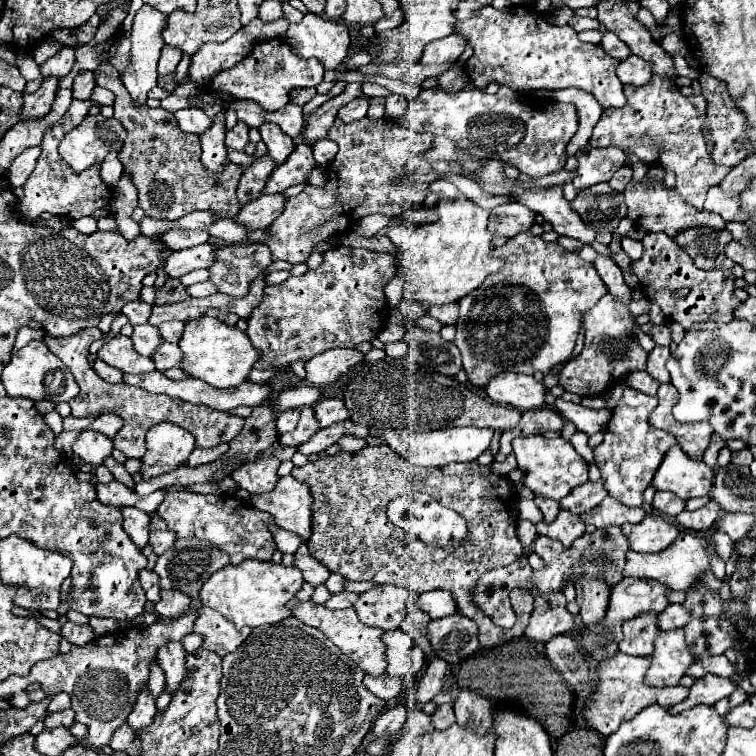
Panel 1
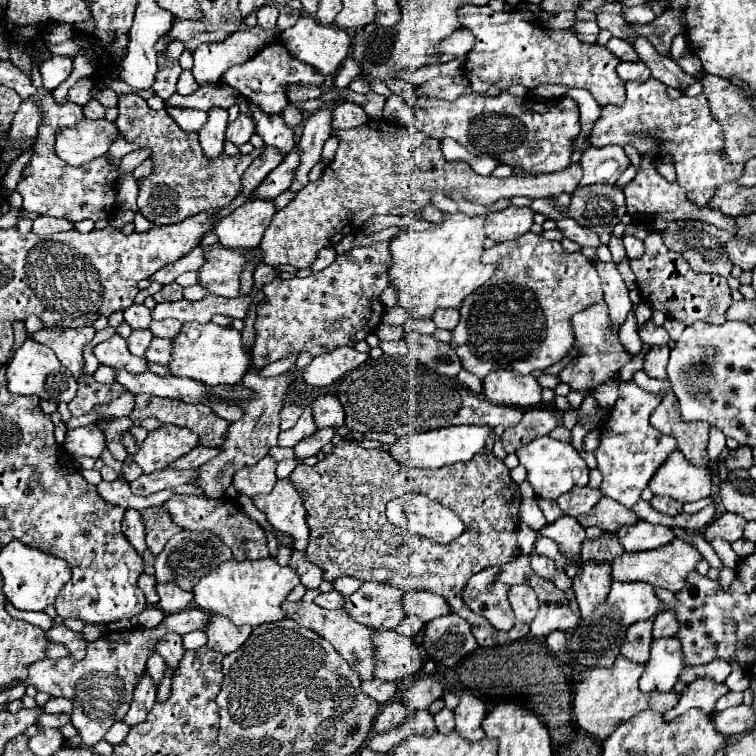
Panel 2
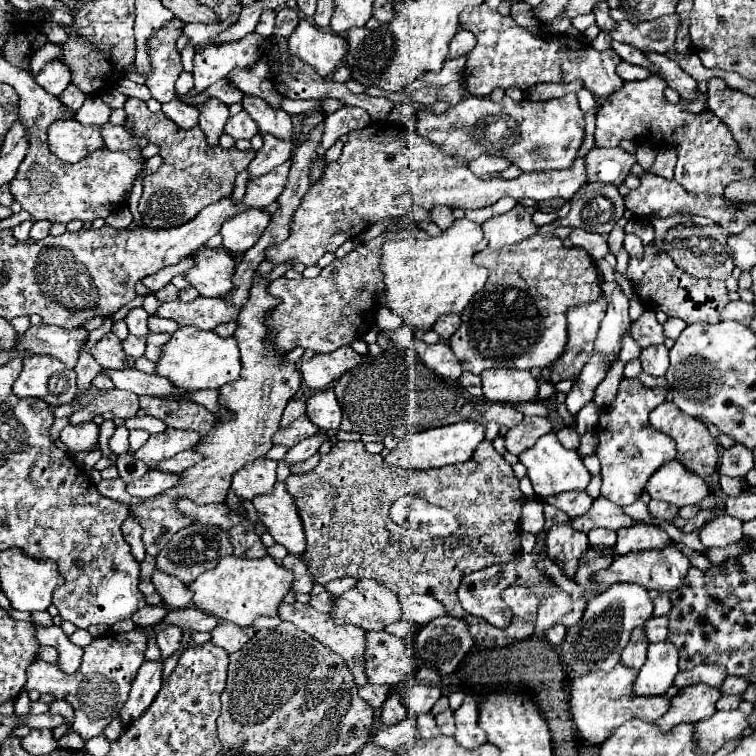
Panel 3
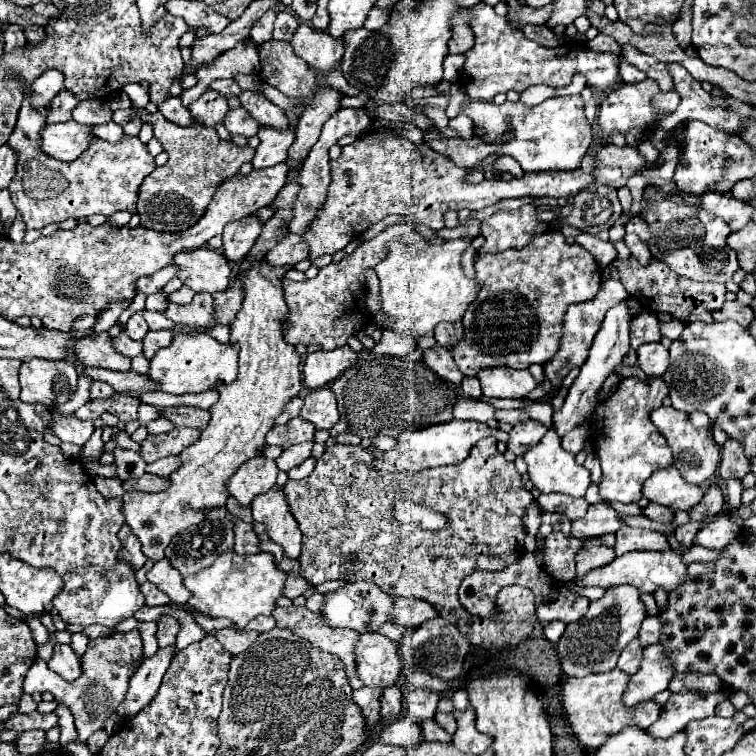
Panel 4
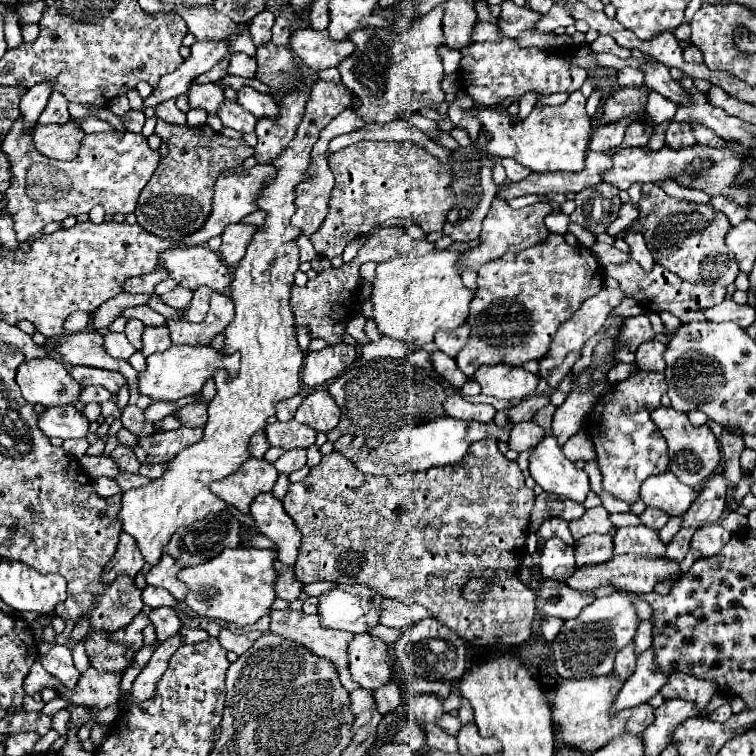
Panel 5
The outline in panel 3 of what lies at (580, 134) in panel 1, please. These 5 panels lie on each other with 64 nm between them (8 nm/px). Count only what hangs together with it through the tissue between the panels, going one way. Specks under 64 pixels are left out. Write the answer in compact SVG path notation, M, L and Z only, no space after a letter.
M582 88L582 90L578 90L576 92L576 96L578 96L578 102L580 102L580 108L584 110L584 112L596 112L596 100L594 100L594 96L586 90L586 88Z

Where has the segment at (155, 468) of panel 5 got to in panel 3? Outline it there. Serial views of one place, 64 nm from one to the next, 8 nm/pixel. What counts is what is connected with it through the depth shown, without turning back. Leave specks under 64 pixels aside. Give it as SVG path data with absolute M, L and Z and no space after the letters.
M186 450L186 452L180 452L176 454L172 460L164 460L164 464L160 464L158 470L164 470L164 472L184 472L188 468L192 468L194 464L198 464L200 460L204 460L204 456L196 450Z

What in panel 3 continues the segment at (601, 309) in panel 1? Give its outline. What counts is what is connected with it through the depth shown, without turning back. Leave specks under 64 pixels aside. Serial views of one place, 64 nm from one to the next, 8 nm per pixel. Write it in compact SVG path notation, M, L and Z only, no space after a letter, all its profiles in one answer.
M604 298L568 310L568 348L564 356L560 356L560 360L552 366L550 382L560 382L566 378L574 378L574 382L578 380L584 364L594 354L594 342L604 312Z

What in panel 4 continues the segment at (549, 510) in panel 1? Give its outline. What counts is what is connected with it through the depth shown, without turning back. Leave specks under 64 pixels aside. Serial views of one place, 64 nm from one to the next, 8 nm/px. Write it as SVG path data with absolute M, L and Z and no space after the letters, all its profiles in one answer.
M544 512L542 514L542 526L540 526L540 534L548 536L550 532L560 530L560 532L570 532L570 520L560 514L560 512Z

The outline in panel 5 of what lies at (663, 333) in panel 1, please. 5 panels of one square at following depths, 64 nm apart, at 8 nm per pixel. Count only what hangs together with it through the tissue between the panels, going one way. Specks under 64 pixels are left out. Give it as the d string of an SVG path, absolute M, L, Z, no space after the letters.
M640 314L634 318L626 318L624 322L624 340L628 340L628 348L634 352L642 342L654 340L654 330L648 320L648 314Z

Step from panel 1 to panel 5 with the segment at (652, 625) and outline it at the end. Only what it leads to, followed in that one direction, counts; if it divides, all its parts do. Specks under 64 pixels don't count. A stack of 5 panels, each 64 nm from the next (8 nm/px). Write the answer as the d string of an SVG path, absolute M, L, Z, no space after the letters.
M628 644L624 646L618 656L616 656L616 664L614 664L614 672L620 676L620 678L628 678L632 676L634 668L636 668L636 652L634 652L634 644Z

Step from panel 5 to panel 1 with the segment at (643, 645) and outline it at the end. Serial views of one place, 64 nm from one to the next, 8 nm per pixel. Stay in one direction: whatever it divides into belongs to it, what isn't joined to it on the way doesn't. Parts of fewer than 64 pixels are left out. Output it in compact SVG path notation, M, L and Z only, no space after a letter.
M670 604L664 612L658 614L658 626L660 630L672 630L672 628L682 628L690 622L692 612L684 608L684 604Z

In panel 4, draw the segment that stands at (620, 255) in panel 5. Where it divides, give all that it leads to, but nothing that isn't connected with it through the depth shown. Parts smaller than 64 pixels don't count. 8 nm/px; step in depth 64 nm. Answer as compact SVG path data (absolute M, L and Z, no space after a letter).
M582 232L582 234L576 236L576 244L584 246L584 248L594 256L594 260L596 260L602 268L608 266L612 260L616 260L616 250L614 250L614 246L612 246L610 242L600 240L598 236L592 236L592 234Z

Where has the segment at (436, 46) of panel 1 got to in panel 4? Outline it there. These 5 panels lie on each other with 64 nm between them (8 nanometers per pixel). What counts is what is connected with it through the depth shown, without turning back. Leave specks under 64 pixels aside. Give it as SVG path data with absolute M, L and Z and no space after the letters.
M468 10L464 12L456 12L456 20L452 20L452 30L454 30L454 36L452 40L448 42L448 48L450 48L450 54L464 54L472 48L474 44L474 36L472 36L472 30L468 28Z

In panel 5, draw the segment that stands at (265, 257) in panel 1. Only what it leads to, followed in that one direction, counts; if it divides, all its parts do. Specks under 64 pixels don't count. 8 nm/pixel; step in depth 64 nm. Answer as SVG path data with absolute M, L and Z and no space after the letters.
M208 246L172 248L164 252L160 266L170 272L170 278L190 290L208 286L216 292L224 292L228 288L228 266Z

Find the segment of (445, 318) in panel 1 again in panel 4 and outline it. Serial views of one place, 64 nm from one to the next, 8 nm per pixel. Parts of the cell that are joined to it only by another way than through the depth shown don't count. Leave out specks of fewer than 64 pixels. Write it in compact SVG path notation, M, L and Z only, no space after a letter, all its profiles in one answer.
M440 322L434 330L436 342L444 348L452 348L452 344L456 344L456 340L460 340L462 334L464 334L462 322Z

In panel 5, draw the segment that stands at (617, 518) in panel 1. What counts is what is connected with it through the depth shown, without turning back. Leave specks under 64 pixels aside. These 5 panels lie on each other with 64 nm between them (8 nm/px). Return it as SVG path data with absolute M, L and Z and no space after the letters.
M596 506L584 512L582 518L572 520L570 522L570 532L574 536L574 540L580 540L586 534L598 532L598 534L608 534L614 528L614 524L610 522L610 514L604 506Z

